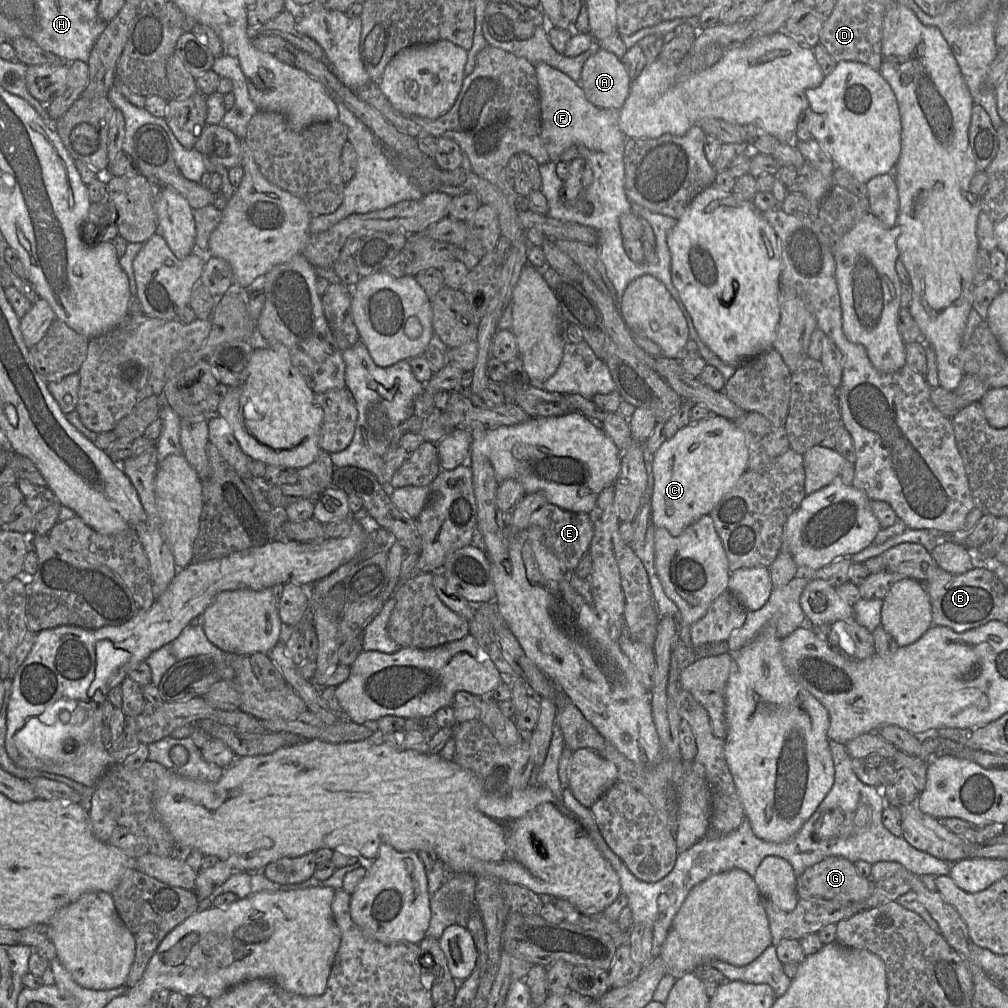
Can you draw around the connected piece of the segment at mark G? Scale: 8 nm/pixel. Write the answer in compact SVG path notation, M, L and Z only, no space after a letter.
M830 856L808 867L797 877L799 898L821 897L840 902L862 902L874 890L870 878L862 877L850 860Z

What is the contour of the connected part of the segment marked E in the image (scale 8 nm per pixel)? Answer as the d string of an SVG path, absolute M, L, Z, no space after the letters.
M540 492L526 494L506 516L506 526L520 531L530 526L539 526L544 534L544 542L568 571L574 571L582 557L589 552L594 528L589 513L573 512L550 503Z

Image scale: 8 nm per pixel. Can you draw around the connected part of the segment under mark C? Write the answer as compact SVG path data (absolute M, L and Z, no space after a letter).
M710 414L678 430L654 454L651 522L656 528L666 528L674 537L681 535L731 491L748 469L748 460L744 432L723 416Z

